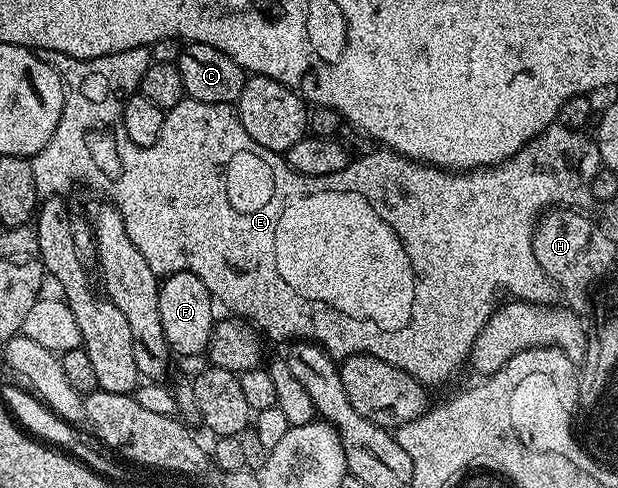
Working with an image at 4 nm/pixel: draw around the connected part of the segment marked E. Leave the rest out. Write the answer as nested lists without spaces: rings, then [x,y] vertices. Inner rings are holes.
[[[150,47],[121,50],[121,54],[109,54],[92,60],[78,60],[64,52],[44,48],[38,49],[37,55],[58,72],[63,80],[64,90],[63,113],[57,122],[57,130],[53,130],[53,138],[38,154],[30,157],[35,188],[40,194],[51,198],[56,195],[54,192],[67,192],[74,184],[99,184],[100,190],[103,191],[100,193],[106,194],[122,214],[129,238],[136,242],[151,240],[149,259],[156,276],[162,278],[171,275],[172,272],[197,274],[205,282],[212,297],[231,311],[228,313],[244,321],[253,322],[260,333],[268,332],[275,340],[291,342],[298,338],[303,342],[320,344],[337,362],[342,362],[349,356],[369,354],[373,358],[381,358],[381,362],[389,362],[405,370],[405,374],[409,374],[424,386],[443,384],[462,364],[464,367],[465,361],[470,357],[473,342],[477,342],[477,334],[481,334],[485,322],[497,307],[495,295],[499,292],[499,284],[508,292],[510,295],[508,297],[527,300],[531,304],[550,303],[550,285],[544,280],[541,262],[537,262],[537,254],[533,254],[535,225],[539,223],[539,217],[552,205],[590,205],[591,183],[601,167],[594,139],[586,131],[566,128],[556,122],[548,126],[540,136],[529,141],[525,148],[513,154],[506,162],[490,168],[444,170],[421,164],[418,160],[410,160],[400,152],[375,150],[379,152],[371,152],[360,160],[352,159],[345,166],[345,170],[337,170],[337,174],[306,176],[291,169],[280,153],[253,142],[253,138],[249,138],[249,130],[241,126],[239,113],[232,105],[210,104],[190,98],[184,98],[164,115],[161,138],[157,138],[153,146],[142,148],[129,142],[129,134],[125,134],[123,101],[125,94],[138,89],[145,70],[153,63]]]

